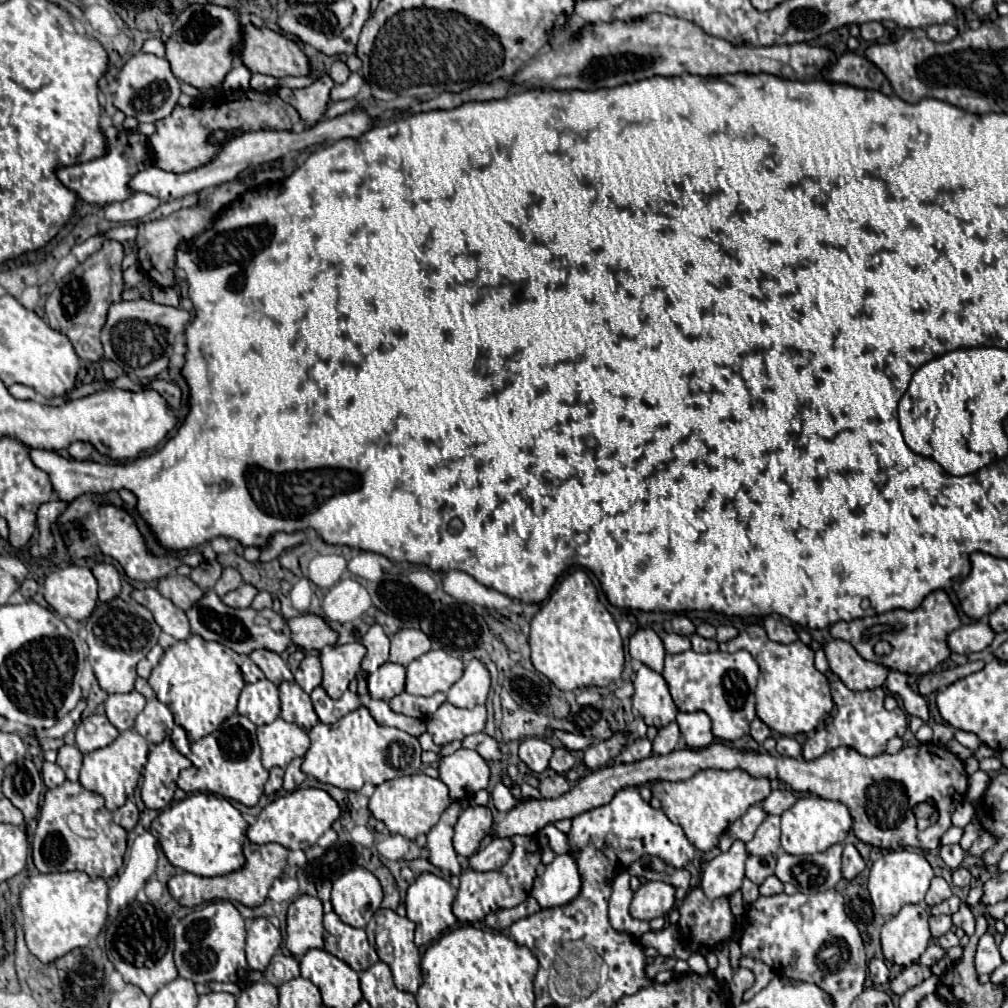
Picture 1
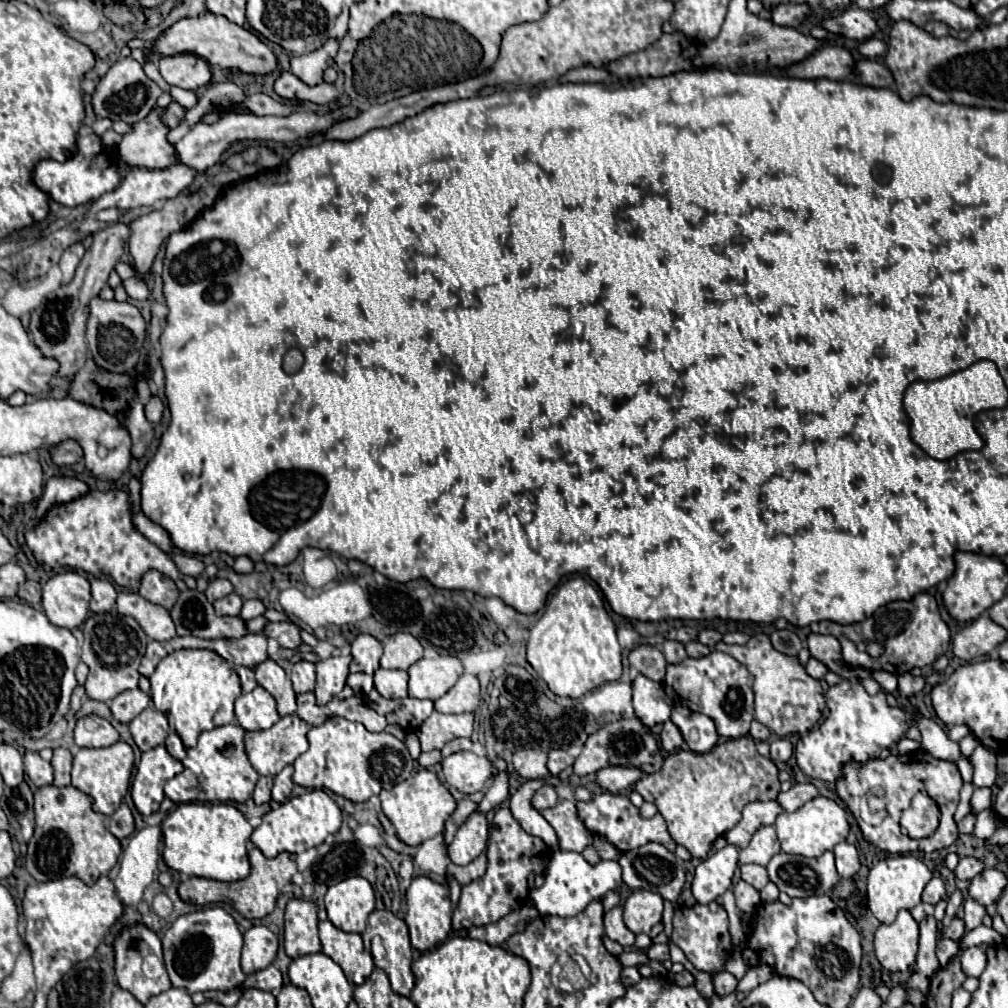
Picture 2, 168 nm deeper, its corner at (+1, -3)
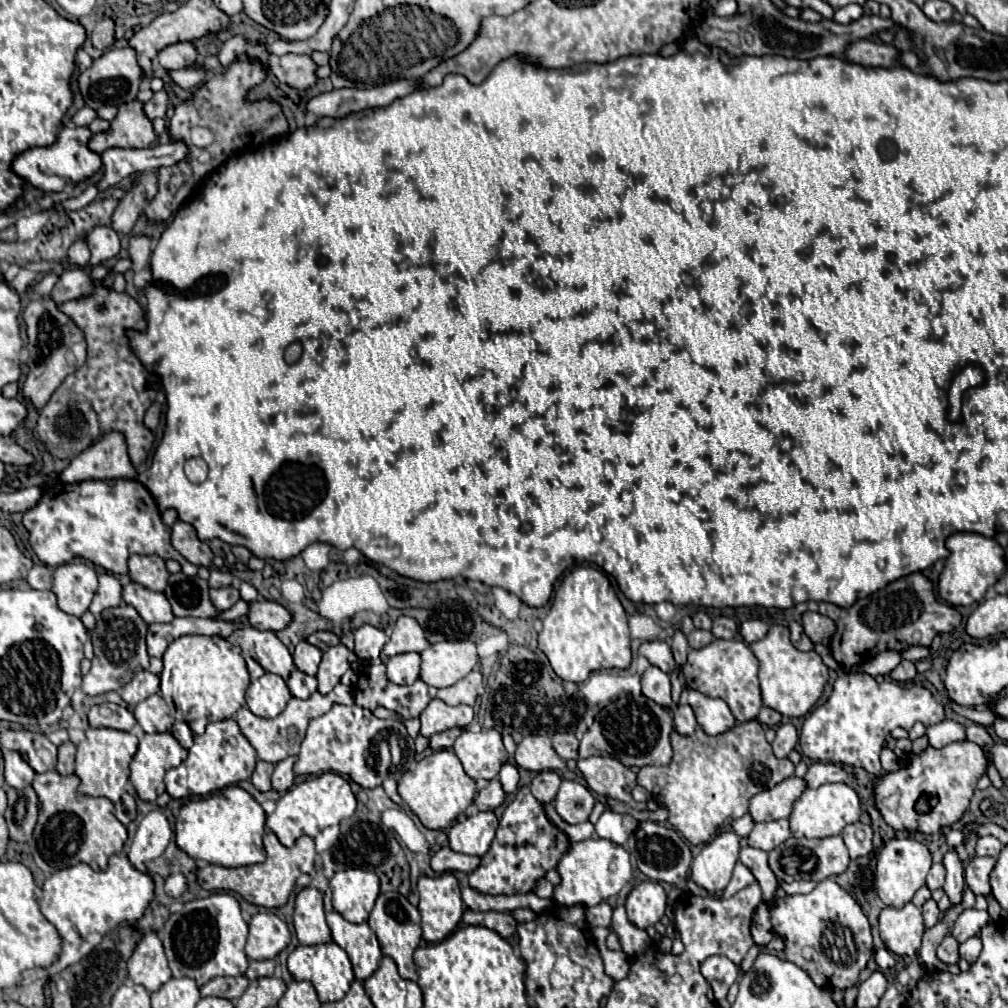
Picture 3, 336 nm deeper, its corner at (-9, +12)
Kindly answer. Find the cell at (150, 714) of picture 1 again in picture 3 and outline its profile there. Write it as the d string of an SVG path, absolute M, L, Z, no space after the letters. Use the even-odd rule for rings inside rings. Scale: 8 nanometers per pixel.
M158 694L142 700L142 702L134 708L134 716L136 716L136 722L142 726L142 730L144 730L146 734L168 732L170 726L174 724L174 718L168 714L166 702L164 702L162 696L158 696Z

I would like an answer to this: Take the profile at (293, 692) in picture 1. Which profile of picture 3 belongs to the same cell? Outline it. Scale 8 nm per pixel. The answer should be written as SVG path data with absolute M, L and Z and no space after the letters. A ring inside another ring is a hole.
M242 628L242 630L236 630L228 640L230 642L236 640L244 654L250 654L266 672L278 674L284 680L288 680L292 670L296 670L288 648L278 640L274 632Z

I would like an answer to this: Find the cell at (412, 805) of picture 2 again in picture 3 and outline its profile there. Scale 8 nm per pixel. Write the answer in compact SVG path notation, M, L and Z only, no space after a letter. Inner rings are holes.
M436 750L424 756L412 772L406 772L398 780L398 794L426 828L440 830L448 828L456 820L456 816L460 816L472 804L476 794L476 784L464 772L460 760L452 750Z

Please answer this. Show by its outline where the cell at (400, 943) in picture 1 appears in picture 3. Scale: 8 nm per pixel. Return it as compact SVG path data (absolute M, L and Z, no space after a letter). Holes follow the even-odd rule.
M384 892L384 894L378 896L374 912L370 912L368 924L376 932L382 952L396 962L400 976L406 978L406 980L414 980L416 982L418 980L418 970L416 970L416 964L412 960L412 954L414 954L414 950L418 948L418 944L422 940L420 912L418 912L418 908L412 906L408 902L408 898L402 896L400 892Z

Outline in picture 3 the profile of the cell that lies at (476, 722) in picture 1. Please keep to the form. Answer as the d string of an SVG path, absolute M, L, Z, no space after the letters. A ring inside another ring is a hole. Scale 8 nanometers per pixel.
M434 698L434 700L426 706L426 710L420 714L420 722L422 722L420 734L428 738L428 736L432 736L432 734L450 730L450 728L454 728L454 726L466 728L472 720L474 720L474 710L472 710L472 706L466 706L466 704L448 706L448 704L444 704L442 700Z

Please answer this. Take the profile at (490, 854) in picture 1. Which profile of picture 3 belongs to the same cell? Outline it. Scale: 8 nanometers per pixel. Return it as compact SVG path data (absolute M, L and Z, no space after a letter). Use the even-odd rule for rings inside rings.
M440 848L434 856L432 856L432 868L436 872L474 872L480 864L480 858L478 856L466 856L466 854L460 854L460 852L454 852L452 848Z

